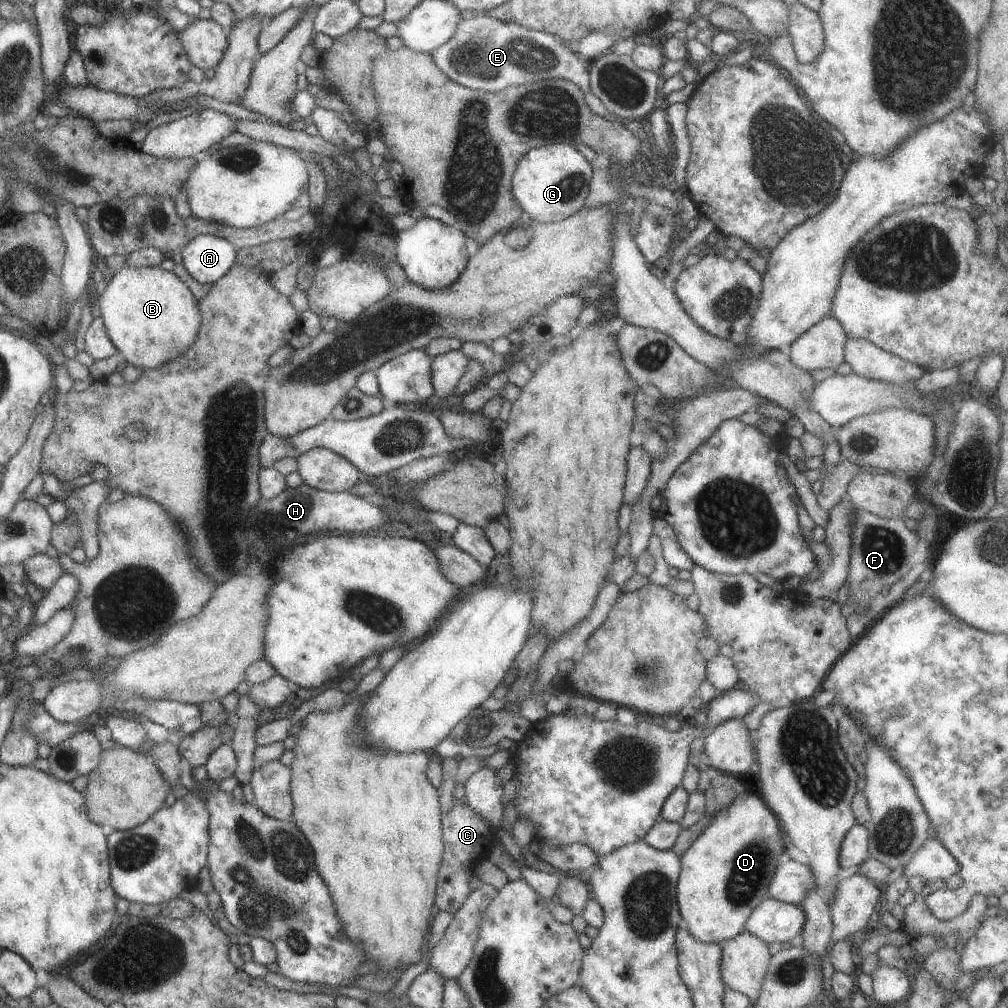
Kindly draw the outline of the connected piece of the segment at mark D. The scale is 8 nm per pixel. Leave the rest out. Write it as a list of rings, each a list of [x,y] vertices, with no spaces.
[[[746,790],[732,800],[728,808],[718,812],[704,832],[681,855],[680,872],[676,883],[676,902],[683,924],[698,942],[722,942],[743,932],[744,924],[756,907],[768,899],[766,886],[770,873],[778,864],[788,862],[786,845],[782,840],[781,822],[769,809],[761,795]]]

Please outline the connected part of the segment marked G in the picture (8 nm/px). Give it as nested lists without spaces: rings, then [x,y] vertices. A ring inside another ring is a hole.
[[[548,144],[524,154],[512,176],[512,192],[524,215],[537,223],[553,223],[578,212],[586,202],[594,172],[582,152],[575,145]]]

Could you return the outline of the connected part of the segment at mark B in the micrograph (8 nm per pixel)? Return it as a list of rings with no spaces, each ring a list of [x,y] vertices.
[[[122,267],[99,295],[98,310],[108,338],[127,364],[154,370],[178,360],[196,340],[202,322],[199,301],[172,271],[160,267]]]

